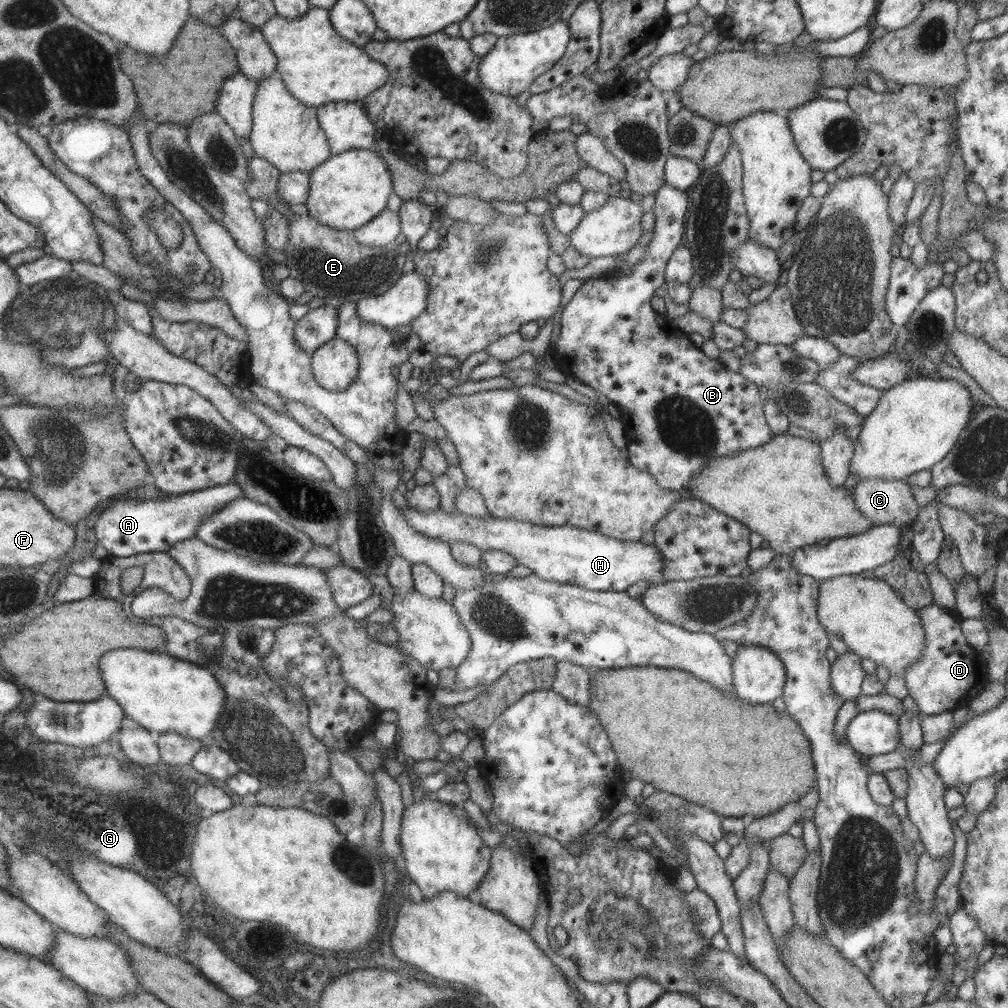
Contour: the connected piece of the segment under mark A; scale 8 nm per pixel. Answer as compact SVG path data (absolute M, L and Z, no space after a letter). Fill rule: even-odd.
M231 482L212 488L182 493L181 495L164 495L157 500L140 500L133 498L121 500L105 508L94 525L97 544L105 548L108 555L127 557L147 552L167 552L174 542L194 536L197 525L201 524L211 512L219 510L223 504L239 498L241 489Z

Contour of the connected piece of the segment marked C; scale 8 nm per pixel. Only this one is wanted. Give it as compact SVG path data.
M886 478L858 481L852 491L857 511L871 525L911 526L920 508L905 482Z

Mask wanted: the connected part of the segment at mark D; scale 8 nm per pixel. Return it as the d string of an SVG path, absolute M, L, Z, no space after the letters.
M932 602L929 606L918 609L917 615L925 635L924 649L903 671L907 696L914 700L919 714L923 716L966 706L989 681L985 670L986 661L982 658L981 651L967 644L955 610Z

